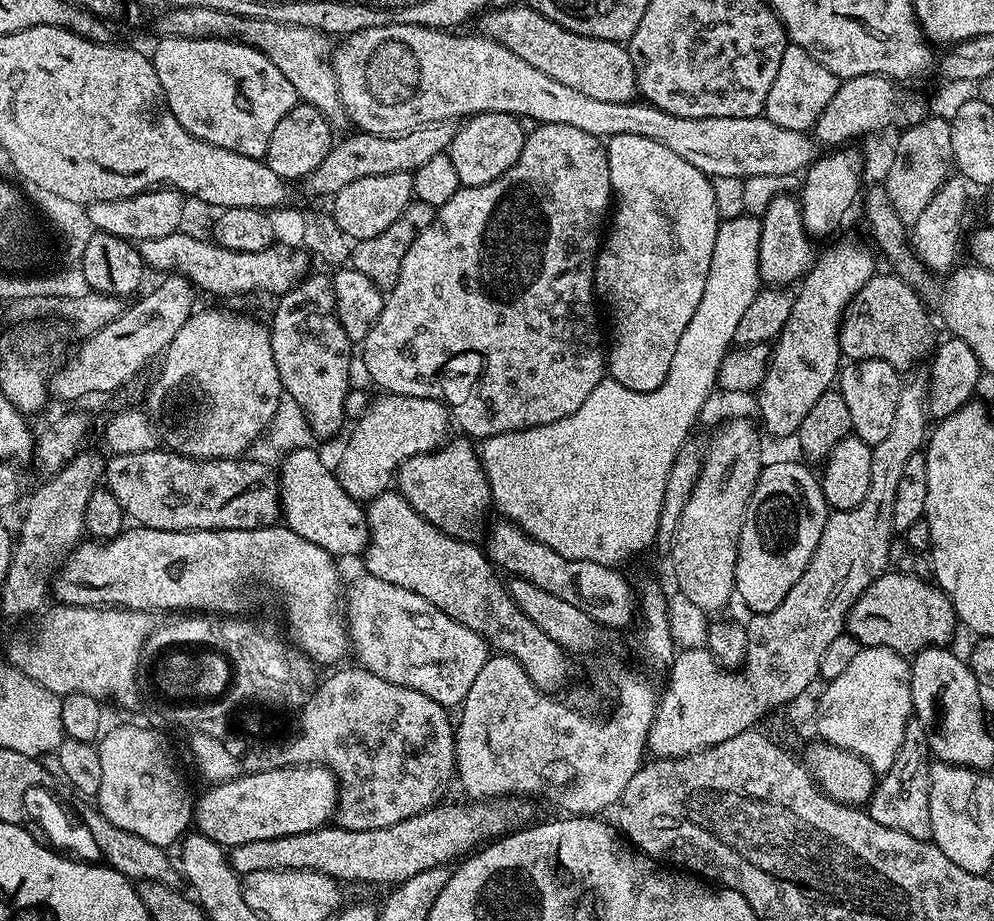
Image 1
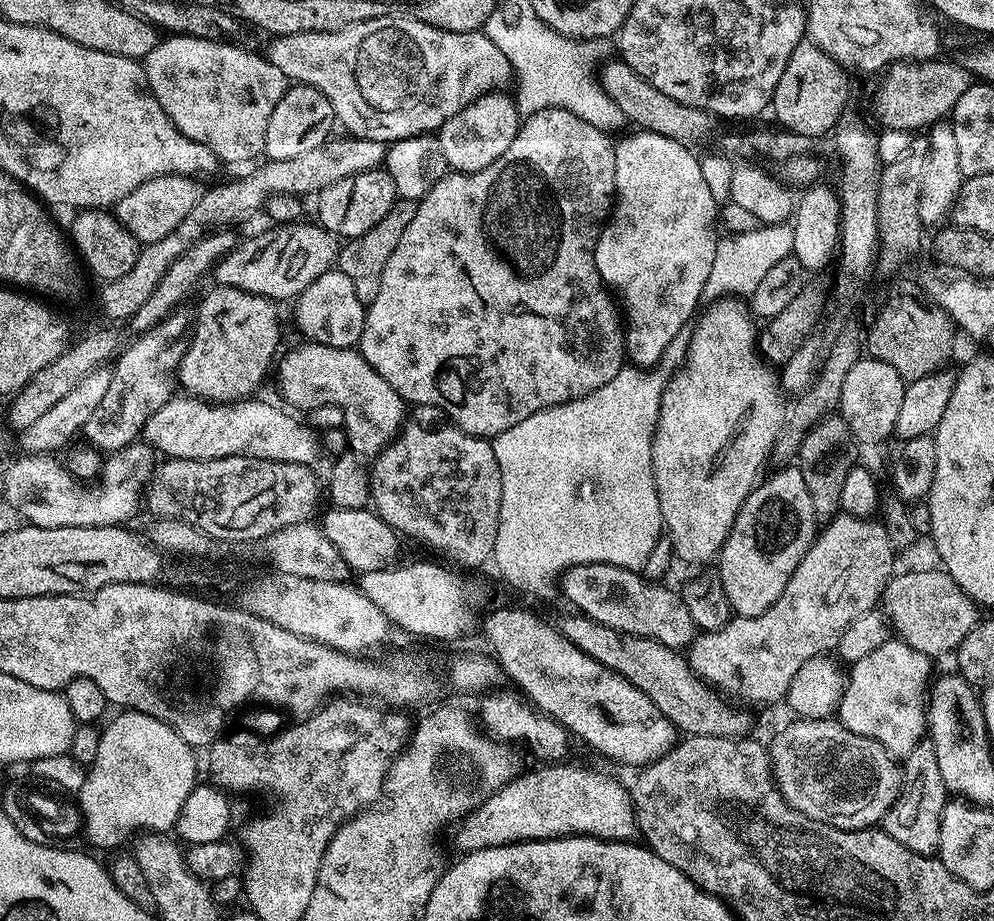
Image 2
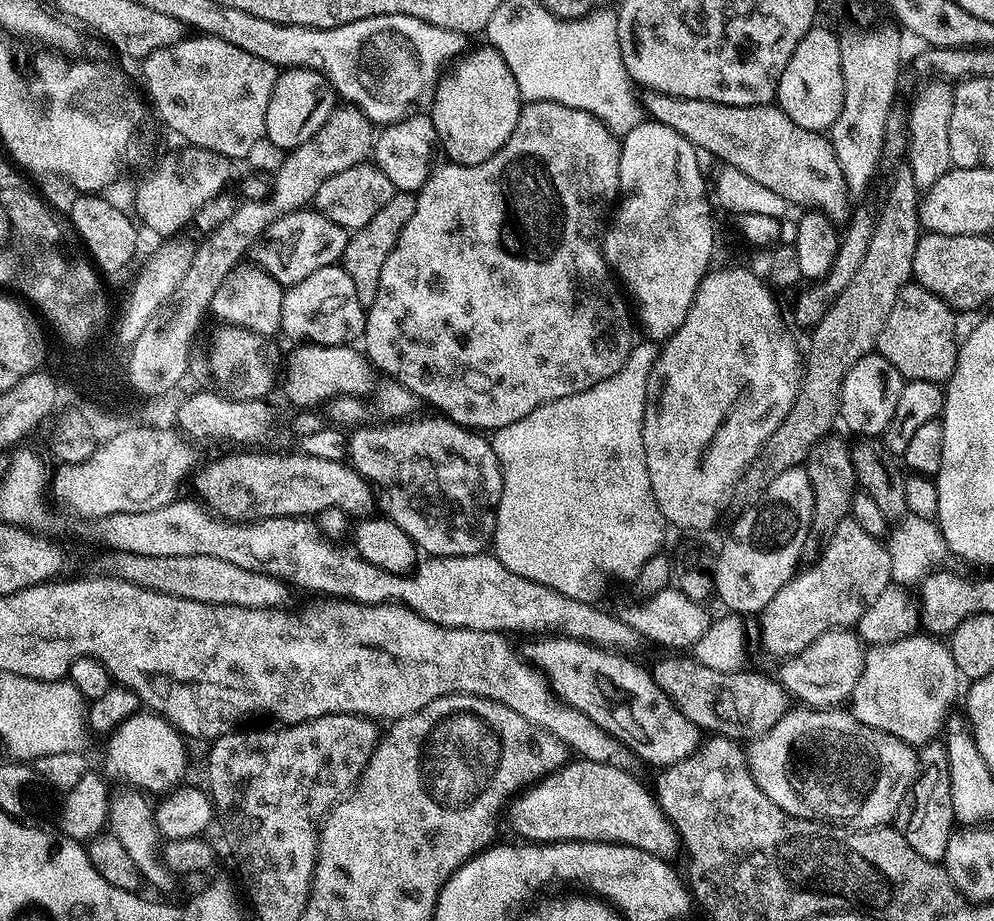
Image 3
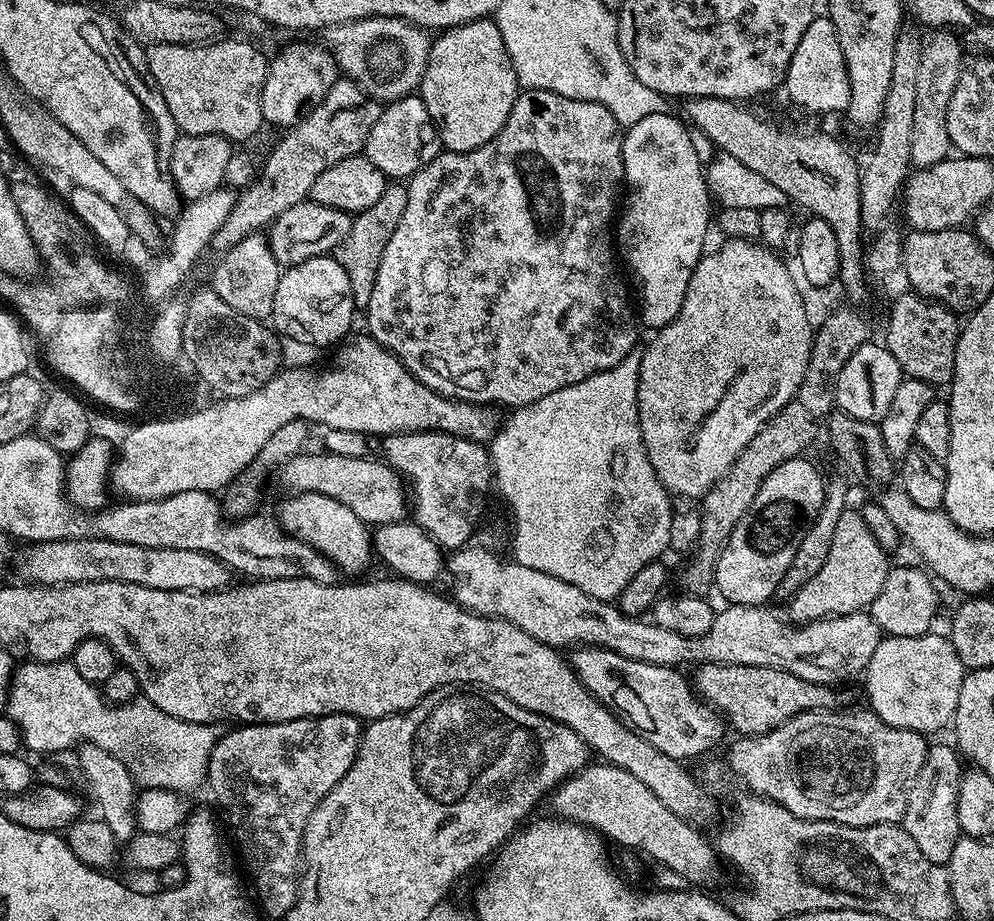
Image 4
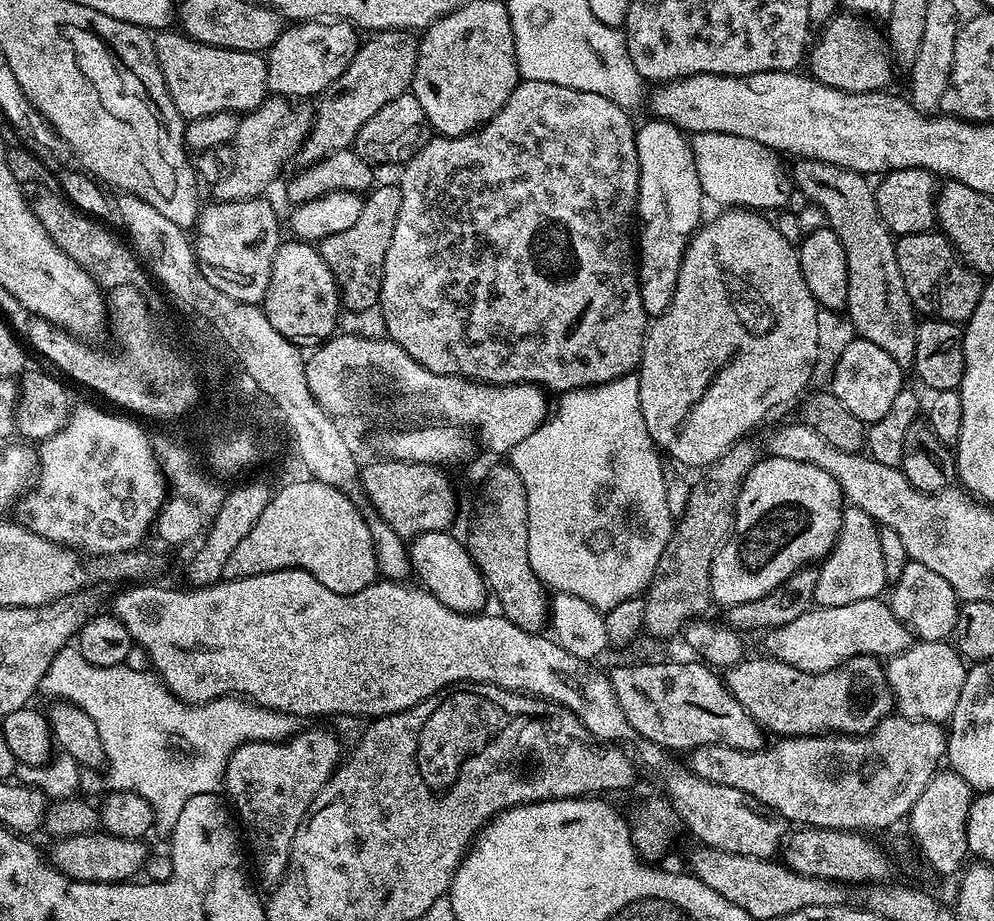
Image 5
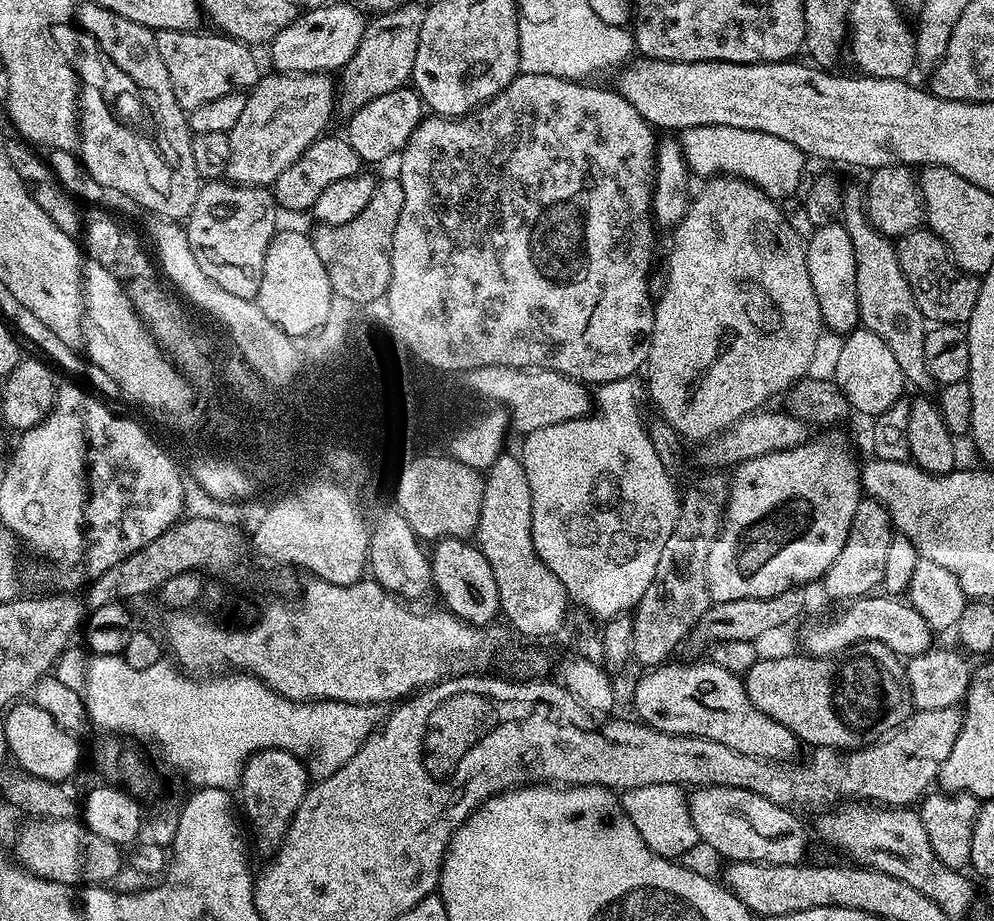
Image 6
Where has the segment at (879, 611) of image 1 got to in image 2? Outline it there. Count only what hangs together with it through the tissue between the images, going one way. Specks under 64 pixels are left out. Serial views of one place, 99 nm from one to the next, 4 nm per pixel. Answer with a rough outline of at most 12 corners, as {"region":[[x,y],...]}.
{"region":[[943,570],[884,588],[891,631],[929,658],[955,653],[978,605]]}

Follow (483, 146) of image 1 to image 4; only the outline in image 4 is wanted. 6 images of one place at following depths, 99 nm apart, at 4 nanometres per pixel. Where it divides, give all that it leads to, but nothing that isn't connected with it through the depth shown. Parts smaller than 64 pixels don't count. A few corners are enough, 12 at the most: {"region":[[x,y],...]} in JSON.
{"region":[[485,18],[432,40],[418,95],[441,145],[473,152],[521,91]]}

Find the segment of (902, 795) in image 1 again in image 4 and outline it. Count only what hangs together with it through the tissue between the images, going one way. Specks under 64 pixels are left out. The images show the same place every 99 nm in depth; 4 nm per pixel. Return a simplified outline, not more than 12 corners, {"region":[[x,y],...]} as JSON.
{"region":[[928,749],[908,790],[902,826],[932,864],[962,835],[962,757]]}

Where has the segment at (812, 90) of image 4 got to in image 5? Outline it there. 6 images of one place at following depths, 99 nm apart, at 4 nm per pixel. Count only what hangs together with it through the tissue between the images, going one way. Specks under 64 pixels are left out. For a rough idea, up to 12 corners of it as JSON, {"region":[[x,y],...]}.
{"region":[[852,14],[833,15],[806,68],[843,92],[887,89],[885,45]]}

